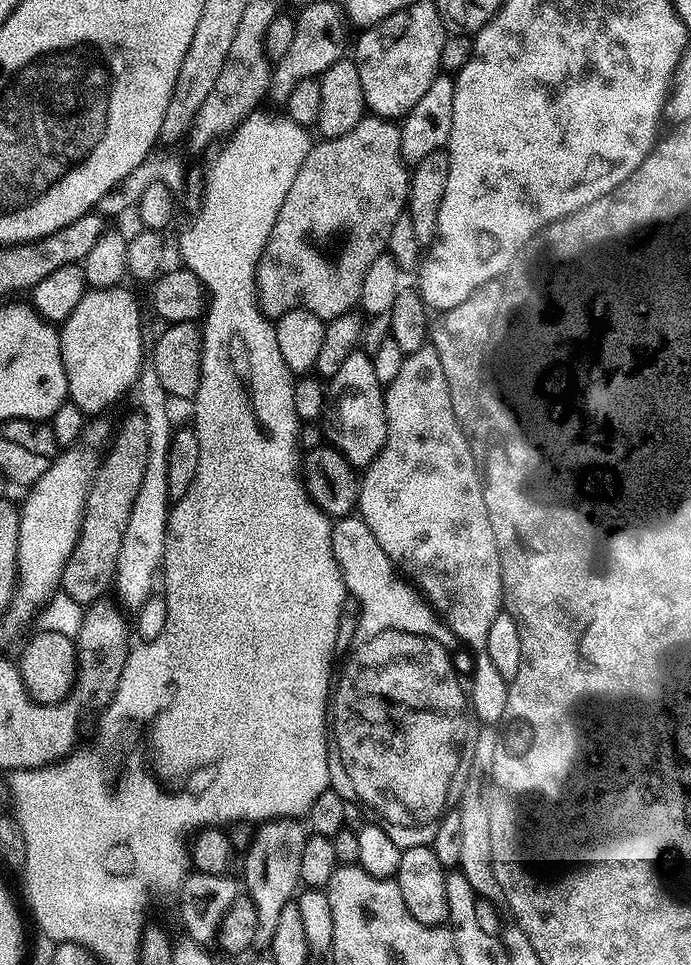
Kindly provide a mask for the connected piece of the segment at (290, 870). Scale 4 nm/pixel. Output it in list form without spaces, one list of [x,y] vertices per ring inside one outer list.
[[[296,818],[261,823],[256,828],[256,837],[250,850],[243,853],[244,884],[248,887],[245,888],[246,894],[254,902],[254,910],[258,910],[258,931],[254,933],[254,945],[257,949],[271,949],[282,906],[293,903],[301,887],[302,846],[306,839],[306,828],[304,832],[303,827],[305,825]]]

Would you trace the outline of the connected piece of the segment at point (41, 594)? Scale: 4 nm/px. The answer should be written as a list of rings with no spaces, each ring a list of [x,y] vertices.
[[[68,446],[52,465],[27,489],[24,505],[19,505],[18,552],[16,554],[16,586],[10,607],[3,613],[8,624],[24,624],[41,606],[52,599],[60,588],[62,570],[80,533],[88,487],[98,467],[98,456],[88,448]]]

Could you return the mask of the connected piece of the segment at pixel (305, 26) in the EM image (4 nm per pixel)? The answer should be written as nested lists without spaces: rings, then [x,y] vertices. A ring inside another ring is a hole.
[[[314,2],[308,5],[299,15],[295,17],[295,30],[289,49],[282,54],[282,58],[273,63],[271,84],[268,86],[268,96],[278,101],[278,104],[285,103],[286,98],[292,92],[297,80],[306,77],[317,77],[333,64],[341,59],[342,46],[340,36],[344,32],[343,15],[330,2]]]

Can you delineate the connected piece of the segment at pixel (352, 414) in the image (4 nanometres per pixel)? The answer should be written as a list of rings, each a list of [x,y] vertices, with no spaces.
[[[357,350],[350,353],[342,366],[338,366],[326,388],[326,411],[322,420],[328,423],[327,443],[331,447],[337,448],[353,466],[371,464],[380,451],[382,434],[388,430],[384,413],[384,388],[374,374],[371,355]]]

